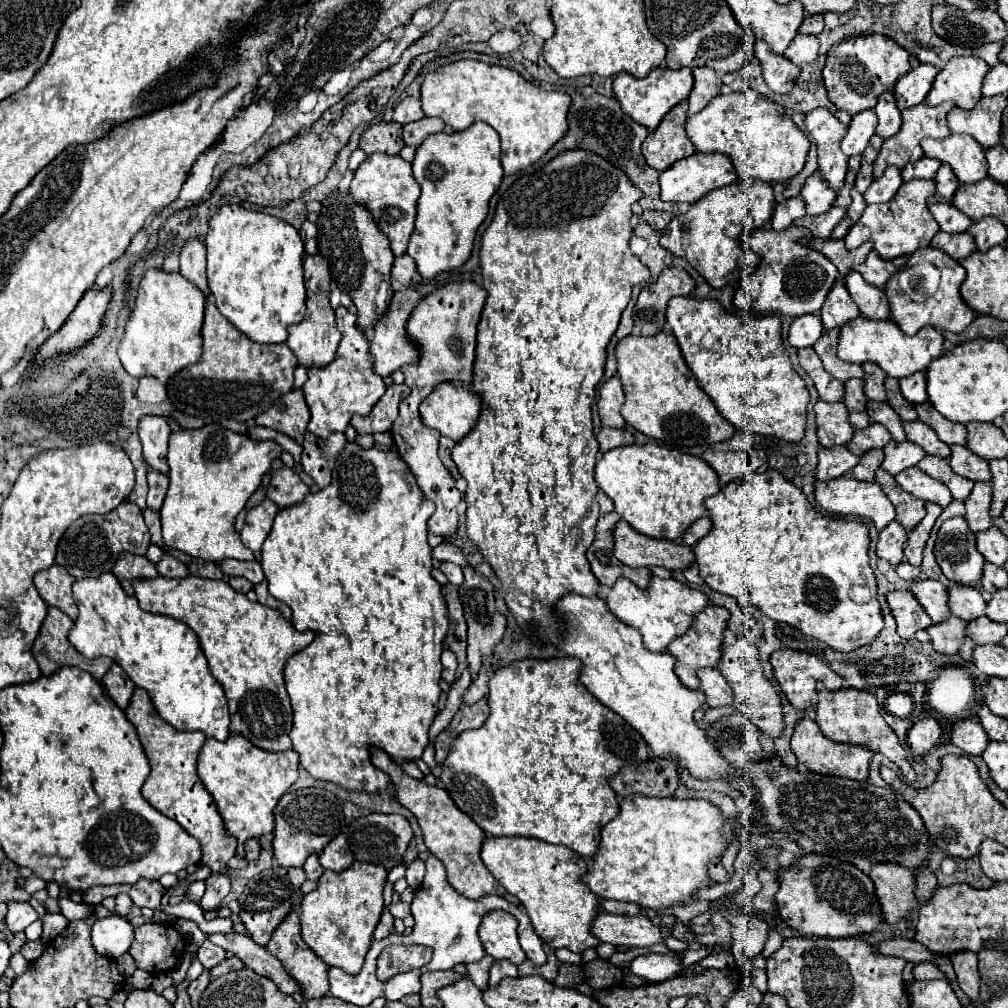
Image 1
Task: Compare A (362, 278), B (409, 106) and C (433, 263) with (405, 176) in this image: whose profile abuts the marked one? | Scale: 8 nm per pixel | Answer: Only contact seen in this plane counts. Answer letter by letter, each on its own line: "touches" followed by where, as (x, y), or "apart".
A: touches (374, 221)
B: apart
C: touches (415, 204)

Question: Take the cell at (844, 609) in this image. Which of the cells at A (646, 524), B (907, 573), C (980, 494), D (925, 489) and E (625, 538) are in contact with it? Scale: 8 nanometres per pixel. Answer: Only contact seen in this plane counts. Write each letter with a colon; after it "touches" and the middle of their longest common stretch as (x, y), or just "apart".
A: touches (706, 498)
B: apart
C: apart
D: apart
E: touches (694, 556)

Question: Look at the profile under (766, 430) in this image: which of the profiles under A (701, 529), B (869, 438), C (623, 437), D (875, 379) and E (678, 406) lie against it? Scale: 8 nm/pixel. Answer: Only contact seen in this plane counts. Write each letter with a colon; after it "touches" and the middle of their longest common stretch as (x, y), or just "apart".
A: apart
B: apart
C: apart
D: apart
E: touches (697, 381)

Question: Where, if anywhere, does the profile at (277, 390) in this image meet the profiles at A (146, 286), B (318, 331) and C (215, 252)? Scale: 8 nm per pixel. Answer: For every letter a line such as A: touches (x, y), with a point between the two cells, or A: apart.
A: touches (201, 346)
B: touches (292, 352)
C: touches (243, 332)

